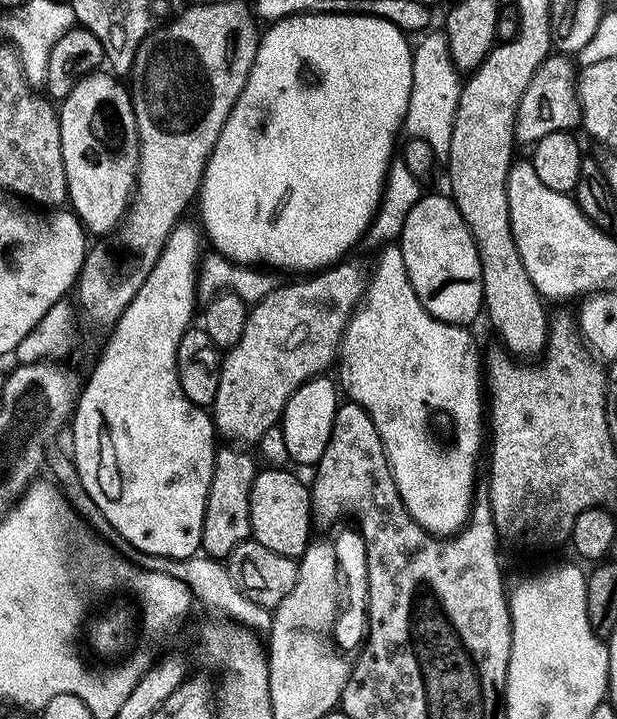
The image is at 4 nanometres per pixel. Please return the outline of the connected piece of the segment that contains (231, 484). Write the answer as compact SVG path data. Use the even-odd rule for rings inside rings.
M220 446L216 449L214 474L206 498L200 546L203 555L221 562L227 561L229 554L238 546L242 546L242 542L246 542L252 535L250 490L258 471L258 463L256 464L255 458L248 452L251 451L240 446Z

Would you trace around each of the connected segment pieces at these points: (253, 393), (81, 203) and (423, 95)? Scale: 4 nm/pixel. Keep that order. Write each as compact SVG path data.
M344 258L335 266L329 266L315 274L309 275L307 278L300 278L297 284L284 284L272 289L270 294L259 297L248 310L248 317L246 318L246 330L242 330L242 338L238 338L238 342L233 348L227 349L223 353L220 362L220 377L218 378L218 394L216 401L210 406L210 415L214 421L214 427L221 437L224 436L225 441L239 442L244 446L252 446L248 444L256 444L272 427L281 423L284 407L290 398L290 394L294 394L298 390L298 386L302 386L306 381L312 380L315 376L323 376L329 370L328 367L335 365L338 360L338 349L340 346L340 337L344 334L344 328L348 324L348 320L352 317L353 312L356 311L365 291L366 291L366 268L360 264L355 264L352 258Z
M97 70L90 76L81 76L58 108L62 162L68 183L67 203L89 233L108 231L111 233L124 219L124 213L128 211L136 191L136 175L140 165L140 139L134 118L132 93L125 85L123 88L120 84L123 83L116 76L104 70Z
M429 31L415 41L412 49L412 80L410 102L404 116L403 129L411 139L426 142L438 156L447 155L453 134L454 114L460 97L462 80L450 58L448 37L443 31Z

